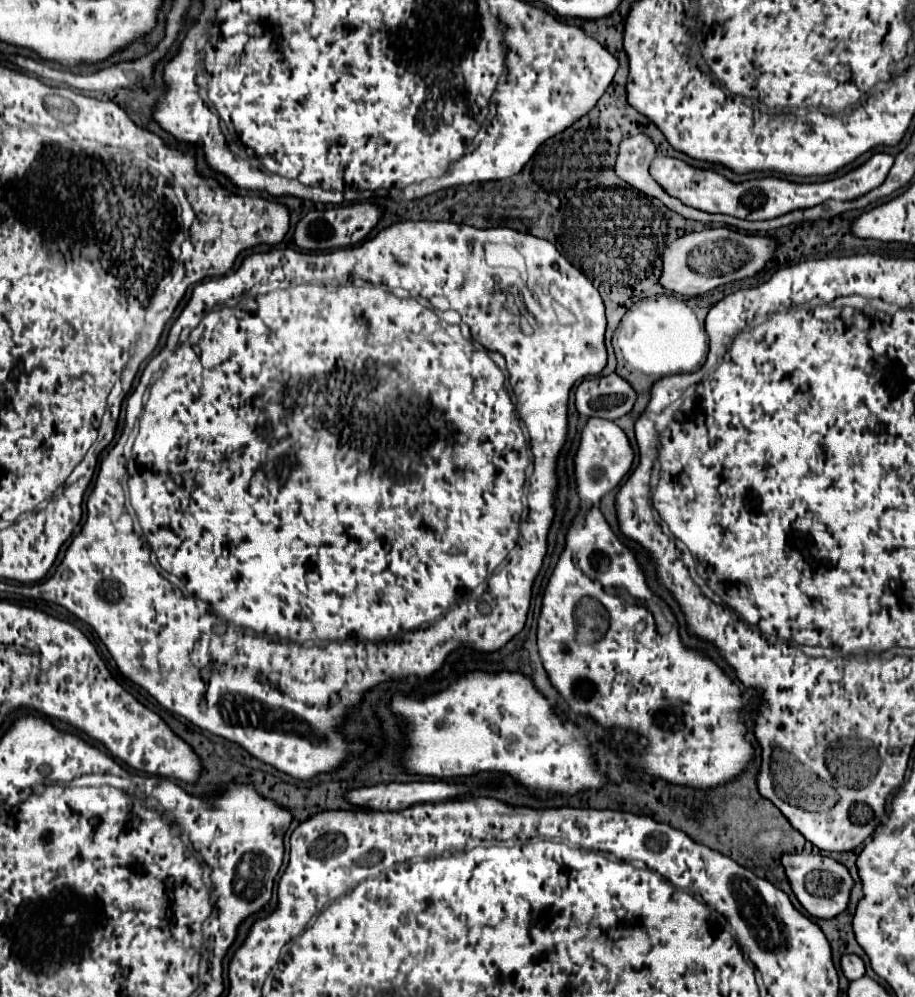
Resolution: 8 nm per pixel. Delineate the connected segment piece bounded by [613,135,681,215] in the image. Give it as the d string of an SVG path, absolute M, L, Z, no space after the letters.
M635 135L635 137L621 141L613 171L629 187L641 191L647 197L659 199L661 203L665 203L667 209L681 215L681 211L677 211L675 207L677 199L667 197L663 189L651 179L649 165L653 159L655 159L655 145L651 143L651 139L647 139L645 135Z

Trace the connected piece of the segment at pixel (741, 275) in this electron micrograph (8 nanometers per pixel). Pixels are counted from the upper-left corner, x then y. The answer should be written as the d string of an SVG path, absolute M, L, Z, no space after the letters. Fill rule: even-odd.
M727 227L703 229L699 233L695 231L695 233L675 239L667 247L667 251L663 253L663 271L659 277L659 285L667 291L681 293L685 297L703 295L729 281L753 277L771 259L775 247L777 243L771 237L747 235L735 229L727 229Z

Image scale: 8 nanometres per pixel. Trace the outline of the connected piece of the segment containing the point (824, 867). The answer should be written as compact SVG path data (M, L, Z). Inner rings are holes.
M783 853L781 865L785 869L785 875L789 879L789 885L795 893L797 901L813 917L831 919L847 909L853 879L843 865L835 863L835 859L823 857L823 855L813 855L813 853Z

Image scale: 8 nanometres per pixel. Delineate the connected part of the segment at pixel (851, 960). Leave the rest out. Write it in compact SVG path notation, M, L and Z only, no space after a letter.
M843 955L841 957L841 969L843 969L843 975L853 981L853 979L859 979L865 975L865 963L861 961L861 957L857 955Z

